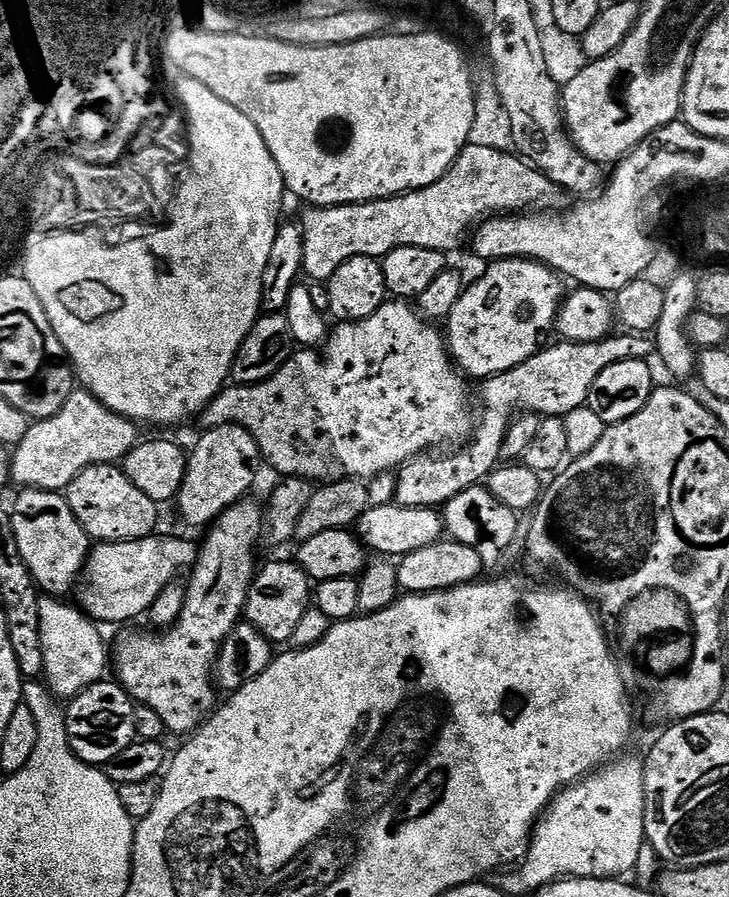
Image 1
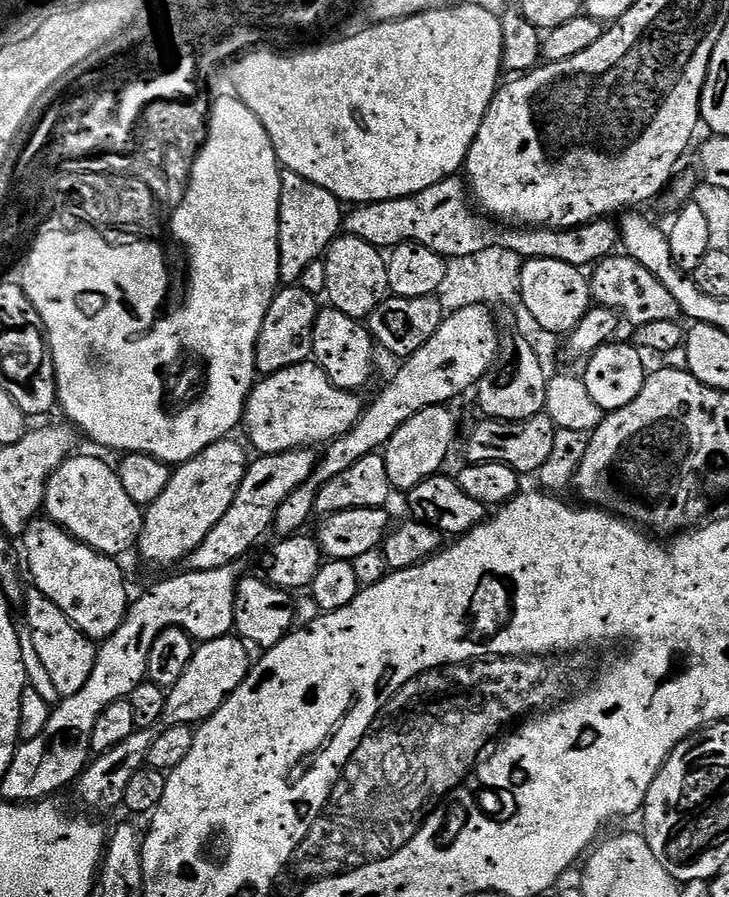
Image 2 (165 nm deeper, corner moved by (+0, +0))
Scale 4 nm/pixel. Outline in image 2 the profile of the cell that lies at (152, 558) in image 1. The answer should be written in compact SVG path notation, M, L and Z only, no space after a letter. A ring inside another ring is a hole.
M295 448L282 454L269 456L257 455L249 463L248 473L242 478L242 486L238 486L238 494L234 494L234 502L230 502L230 510L222 514L222 522L206 534L206 538L188 555L187 567L193 572L202 570L218 570L227 564L235 565L267 532L273 527L278 506L302 486L310 478L316 468L318 456L313 449Z

